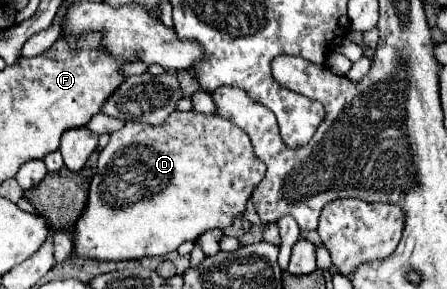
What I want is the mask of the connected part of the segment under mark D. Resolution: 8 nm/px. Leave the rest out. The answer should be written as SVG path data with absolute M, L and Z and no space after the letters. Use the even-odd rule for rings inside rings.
M173 112L163 124L159 126L149 126L149 124L141 124L141 122L125 122L125 126L117 132L111 134L109 144L101 150L99 154L99 164L97 164L97 172L89 184L89 198L85 204L85 210L81 212L81 216L75 222L73 228L73 256L81 256L83 260L101 260L101 262L117 262L117 260L141 260L145 256L165 256L173 250L177 250L183 242L187 240L195 240L197 236L201 236L203 232L211 230L211 228L227 228L231 226L233 218L237 214L243 214L247 198L251 196L255 184L261 182L261 178L265 176L265 164L261 164L261 160L257 160L253 156L253 146L249 144L249 138L245 136L245 132L241 132L241 128L237 128L235 124L229 124L229 120L221 120L219 116L213 114L197 114L197 112Z

